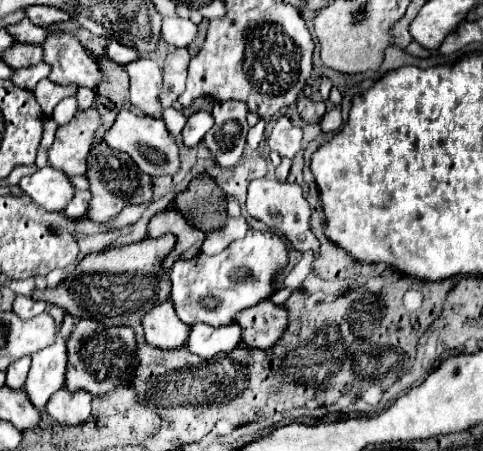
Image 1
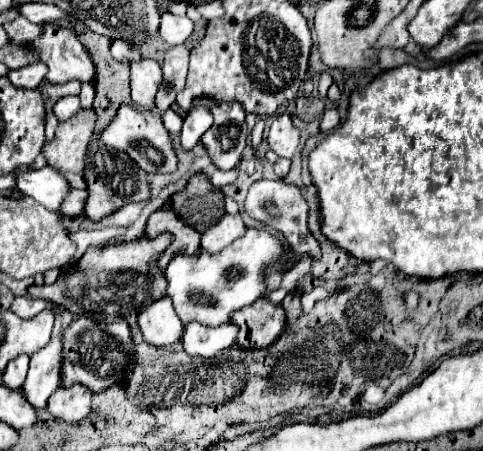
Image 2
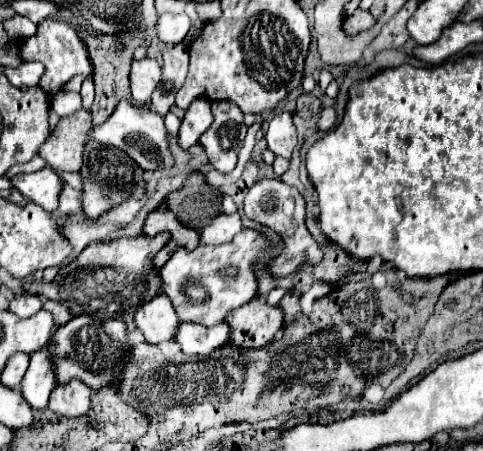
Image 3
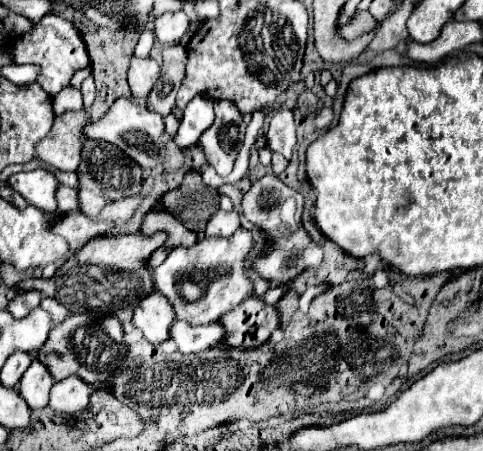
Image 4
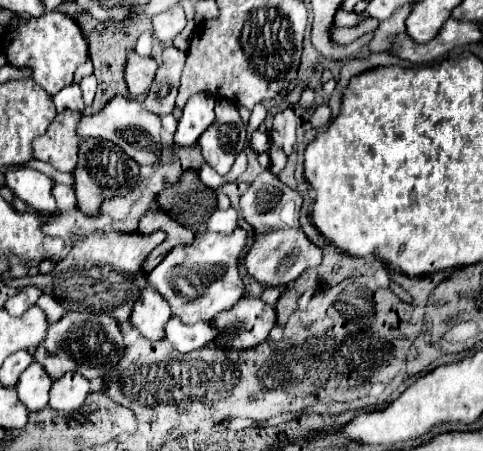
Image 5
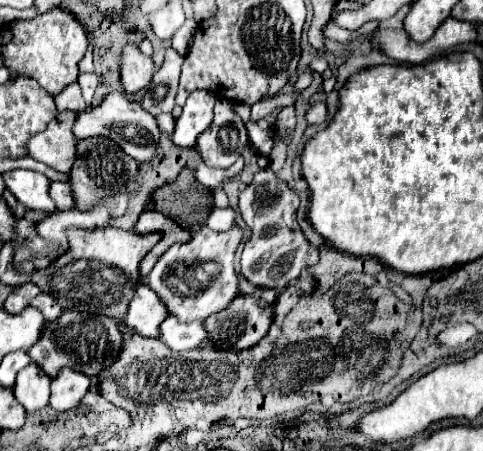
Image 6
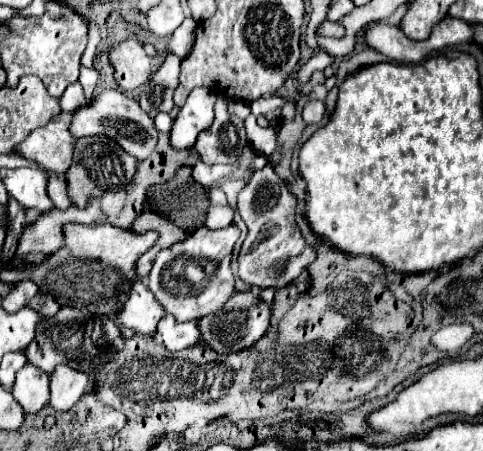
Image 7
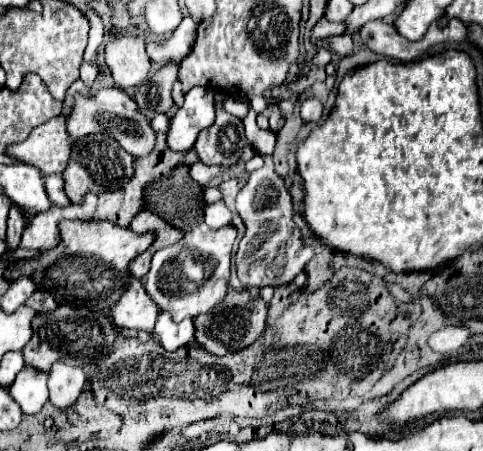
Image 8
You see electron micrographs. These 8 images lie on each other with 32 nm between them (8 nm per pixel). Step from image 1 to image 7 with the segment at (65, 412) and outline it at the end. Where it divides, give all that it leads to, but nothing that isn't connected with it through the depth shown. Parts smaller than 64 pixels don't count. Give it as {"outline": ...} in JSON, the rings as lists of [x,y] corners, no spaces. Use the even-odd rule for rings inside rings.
{"outline":[[[58,364],[50,374],[50,406],[56,410],[70,410],[88,388],[88,374],[82,370]]]}

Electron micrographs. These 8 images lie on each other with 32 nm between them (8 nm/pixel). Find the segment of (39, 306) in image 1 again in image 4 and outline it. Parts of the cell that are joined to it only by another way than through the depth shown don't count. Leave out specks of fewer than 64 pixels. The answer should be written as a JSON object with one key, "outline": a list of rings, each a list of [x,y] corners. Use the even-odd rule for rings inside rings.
{"outline":[[[38,290],[20,292],[20,294],[16,294],[16,296],[8,302],[6,310],[8,310],[12,316],[16,316],[16,318],[24,318],[32,308],[40,306],[40,300],[42,300],[42,294],[40,294]]]}

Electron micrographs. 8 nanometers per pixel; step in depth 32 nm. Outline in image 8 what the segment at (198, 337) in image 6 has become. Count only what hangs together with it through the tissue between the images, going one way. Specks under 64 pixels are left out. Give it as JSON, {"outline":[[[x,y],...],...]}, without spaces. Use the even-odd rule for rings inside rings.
{"outline":[[[160,312],[156,320],[156,328],[152,330],[152,336],[166,348],[166,350],[178,350],[182,346],[188,346],[194,342],[194,324],[190,318],[184,318],[182,322],[174,322],[168,312]]]}

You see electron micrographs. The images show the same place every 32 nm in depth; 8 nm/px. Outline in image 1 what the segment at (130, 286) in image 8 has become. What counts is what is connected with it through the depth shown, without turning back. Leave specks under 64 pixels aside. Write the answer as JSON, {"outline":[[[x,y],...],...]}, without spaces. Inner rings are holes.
{"outline":[[[164,300],[152,306],[140,318],[146,342],[162,350],[174,350],[184,346],[184,336],[188,336],[188,326],[176,316],[172,300]]]}

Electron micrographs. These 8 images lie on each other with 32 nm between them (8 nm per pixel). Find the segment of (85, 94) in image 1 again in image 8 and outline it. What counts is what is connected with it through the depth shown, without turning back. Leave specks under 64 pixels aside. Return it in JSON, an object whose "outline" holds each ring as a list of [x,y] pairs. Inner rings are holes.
{"outline":[[[84,62],[84,64],[80,66],[80,78],[82,78],[88,86],[92,86],[92,82],[94,82],[96,74],[98,74],[96,64],[92,64],[92,62]]]}

